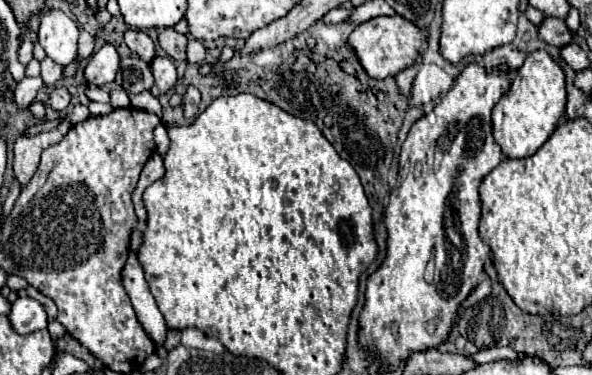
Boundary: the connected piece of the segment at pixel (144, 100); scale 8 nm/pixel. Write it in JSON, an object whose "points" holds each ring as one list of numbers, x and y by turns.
{"points":[[142,91,142,93,138,93,138,95,130,95,130,93,128,93,128,97,130,97,130,105,140,107,140,109,144,109,144,111,152,111,152,113,156,113,156,115,162,117,160,103,158,103,158,99,156,99,154,95,150,95,150,91]]}

